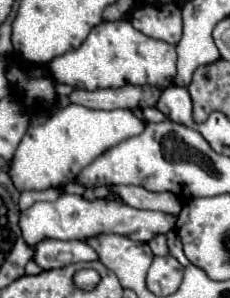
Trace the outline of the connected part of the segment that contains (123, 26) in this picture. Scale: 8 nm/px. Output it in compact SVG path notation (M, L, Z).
M117 20L117 22L101 22L77 50L53 58L47 66L51 78L57 84L69 84L83 90L121 88L125 84L169 88L177 72L175 62L177 54L173 44L141 34L131 26L129 20Z

